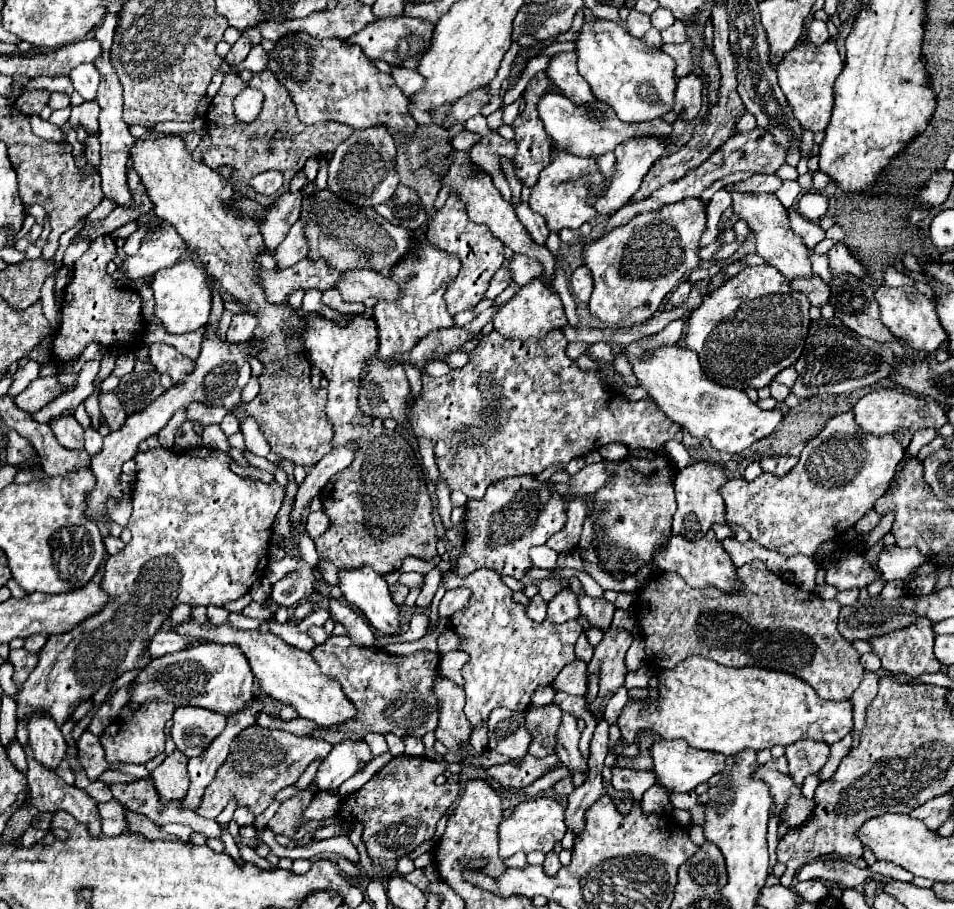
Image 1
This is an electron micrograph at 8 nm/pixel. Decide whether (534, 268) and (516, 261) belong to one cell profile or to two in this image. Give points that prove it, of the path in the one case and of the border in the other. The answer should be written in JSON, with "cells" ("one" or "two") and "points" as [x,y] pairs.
{"cells":"one","points":[[525,271]]}

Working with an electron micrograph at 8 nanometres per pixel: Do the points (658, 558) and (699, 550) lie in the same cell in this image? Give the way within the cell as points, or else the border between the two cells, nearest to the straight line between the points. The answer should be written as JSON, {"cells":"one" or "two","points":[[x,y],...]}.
{"cells":"one","points":[[665,563],[691,558],[700,558]]}

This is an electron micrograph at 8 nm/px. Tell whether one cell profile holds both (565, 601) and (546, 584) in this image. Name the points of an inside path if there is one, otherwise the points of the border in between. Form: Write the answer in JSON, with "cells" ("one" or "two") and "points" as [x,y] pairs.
{"cells":"two","points":[[548,604],[549,601],[553,600],[553,597],[555,597],[557,593],[560,593],[564,589],[564,586],[566,584]]}

